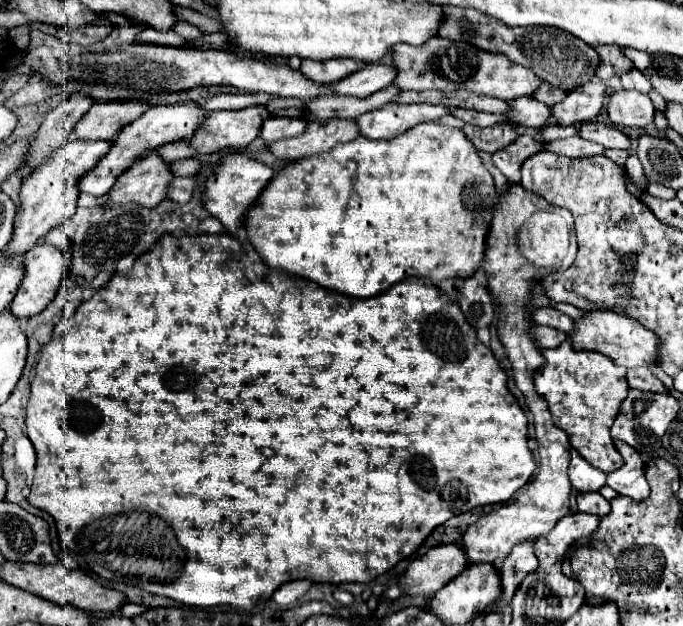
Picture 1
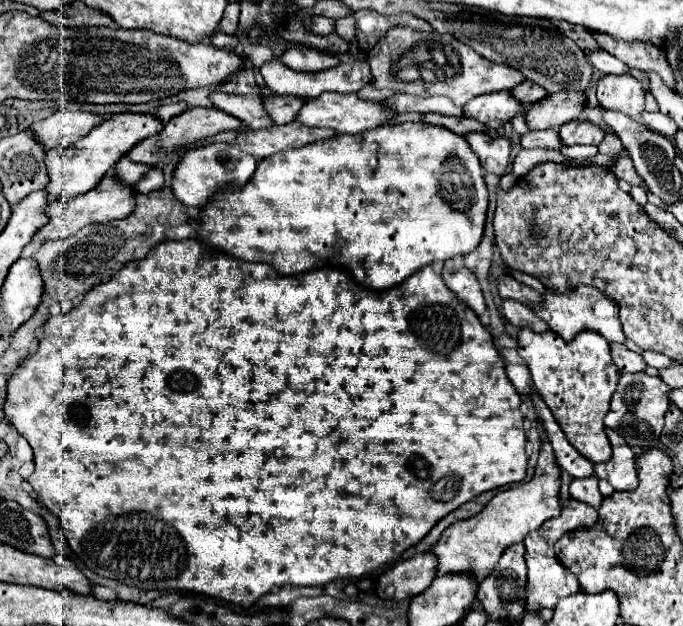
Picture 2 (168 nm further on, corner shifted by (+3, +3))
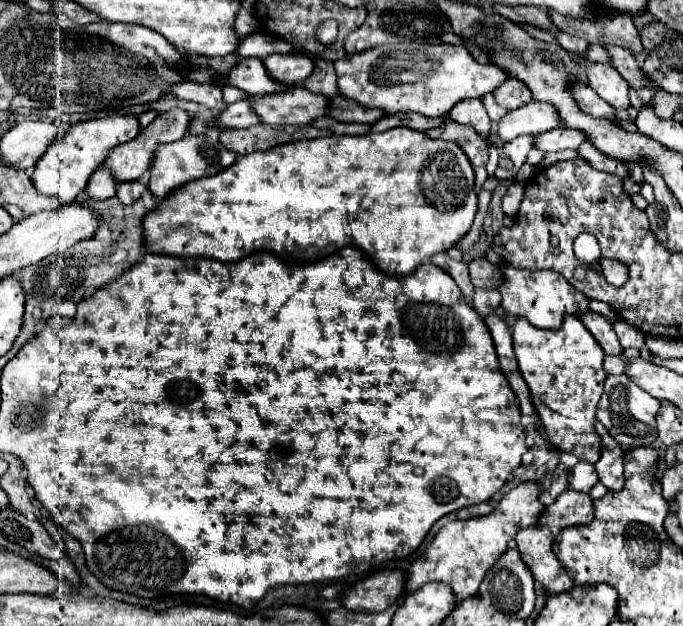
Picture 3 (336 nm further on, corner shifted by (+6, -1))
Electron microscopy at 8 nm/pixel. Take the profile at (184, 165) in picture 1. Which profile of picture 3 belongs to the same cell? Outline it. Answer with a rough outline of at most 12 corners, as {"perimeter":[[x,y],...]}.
{"perimeter":[[98,168],[86,188],[96,200],[114,196],[116,182],[110,170]]}

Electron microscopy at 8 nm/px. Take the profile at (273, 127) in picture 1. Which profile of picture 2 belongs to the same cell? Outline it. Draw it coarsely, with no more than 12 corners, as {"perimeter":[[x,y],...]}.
{"perimeter":[[211,94],[223,108],[253,130],[275,126],[259,96]]}

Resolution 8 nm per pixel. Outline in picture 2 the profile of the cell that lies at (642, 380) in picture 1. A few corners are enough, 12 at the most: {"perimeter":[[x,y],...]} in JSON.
{"perimeter":[[611,344],[613,364],[623,374],[647,370],[643,356]]}

